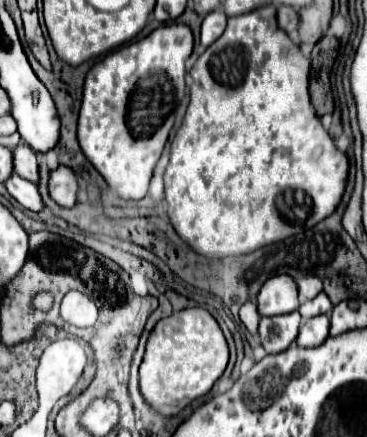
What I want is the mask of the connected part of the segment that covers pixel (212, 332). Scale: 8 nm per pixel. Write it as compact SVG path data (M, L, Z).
M184 309L160 319L152 329L140 365L140 393L160 415L176 415L190 401L208 393L228 365L228 343L206 309Z

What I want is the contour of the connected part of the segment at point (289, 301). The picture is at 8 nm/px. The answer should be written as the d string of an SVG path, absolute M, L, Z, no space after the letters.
M290 275L270 277L258 293L260 315L284 315L298 309L298 287Z

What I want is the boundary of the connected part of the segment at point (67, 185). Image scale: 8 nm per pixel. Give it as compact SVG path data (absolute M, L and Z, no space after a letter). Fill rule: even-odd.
M60 165L50 175L50 195L62 207L74 207L78 199L78 175L74 169Z

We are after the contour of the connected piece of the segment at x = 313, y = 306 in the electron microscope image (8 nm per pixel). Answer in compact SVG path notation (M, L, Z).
M322 291L322 293L318 293L314 299L302 303L298 311L300 311L302 319L310 319L310 317L316 317L316 315L322 315L322 313L330 315L330 311L332 311L332 303L330 303L328 295Z

